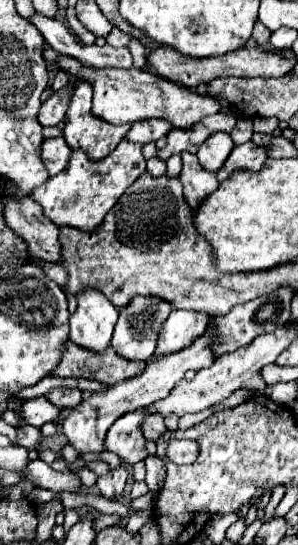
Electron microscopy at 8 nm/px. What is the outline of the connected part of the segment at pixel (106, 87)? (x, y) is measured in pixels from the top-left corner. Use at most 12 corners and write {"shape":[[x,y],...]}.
{"shape":[[44,42],[44,60],[92,84],[92,114],[192,128],[218,100],[138,68],[92,68]]}

